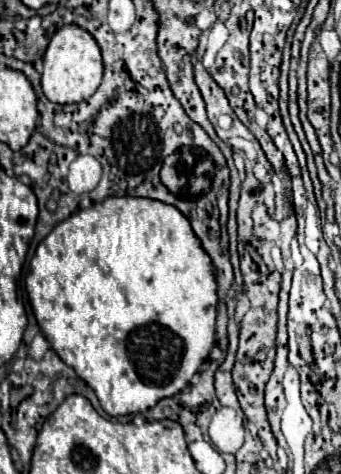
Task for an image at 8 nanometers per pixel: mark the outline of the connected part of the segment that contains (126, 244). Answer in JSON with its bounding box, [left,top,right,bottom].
[26,198,216,416]

